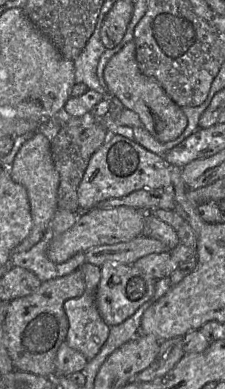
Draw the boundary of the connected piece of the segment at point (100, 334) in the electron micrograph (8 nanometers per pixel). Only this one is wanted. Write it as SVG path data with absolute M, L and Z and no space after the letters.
M86 262L78 269L84 276L85 291L80 297L68 299L64 303L68 318L65 343L91 360L106 342L111 327L104 322L96 306L100 267Z

